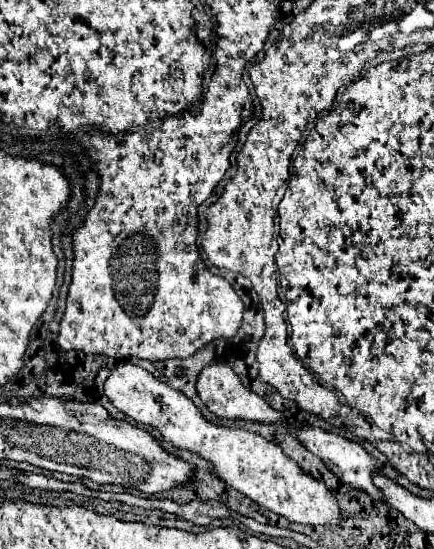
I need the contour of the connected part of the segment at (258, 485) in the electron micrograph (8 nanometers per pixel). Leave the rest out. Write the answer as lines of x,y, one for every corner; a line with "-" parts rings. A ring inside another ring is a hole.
121,364
107,378
105,396
111,404
133,418
139,424
149,424
161,432
161,436
175,444
177,448
191,450
213,464
215,474
229,484
231,488
243,492
253,502
271,512
285,516
297,524
327,524
333,526
337,518
341,518
337,510
337,500
329,494
323,482
309,478
309,474
301,474
301,468
283,454
283,450
267,442
261,434
245,432
239,428
225,428
207,422
197,406
181,392
173,390
169,384
157,380
147,370
135,364

